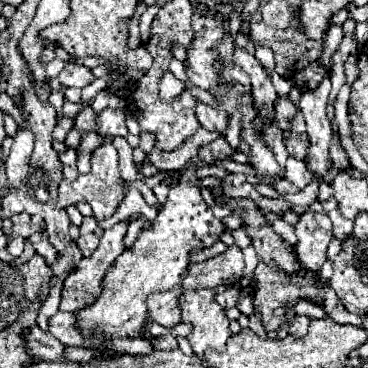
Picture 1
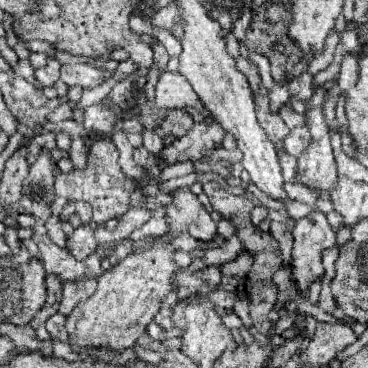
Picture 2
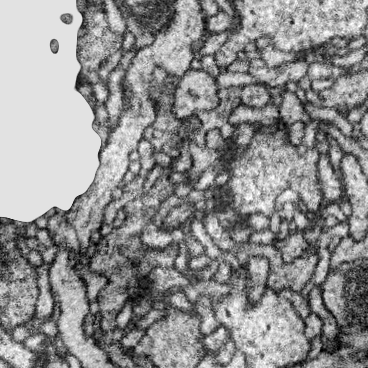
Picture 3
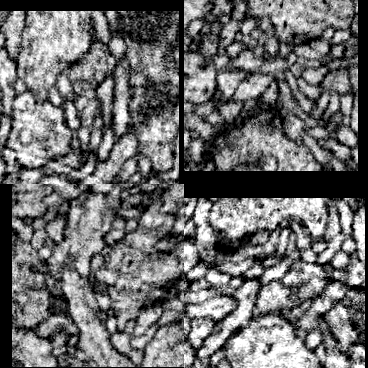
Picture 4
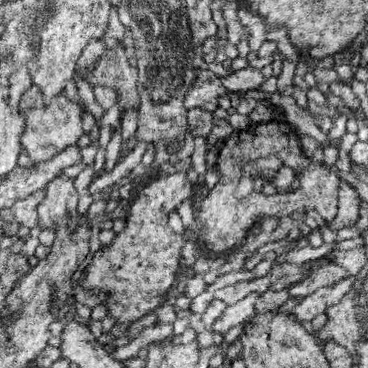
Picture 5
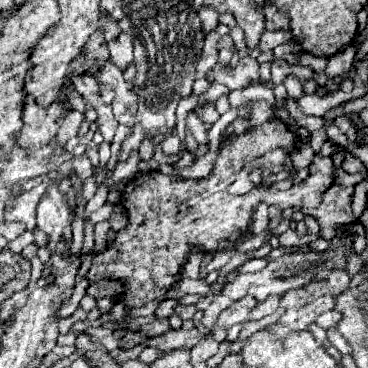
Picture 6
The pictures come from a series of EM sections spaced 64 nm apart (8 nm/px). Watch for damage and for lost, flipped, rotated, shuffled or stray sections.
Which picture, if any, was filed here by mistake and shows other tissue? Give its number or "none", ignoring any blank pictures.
none

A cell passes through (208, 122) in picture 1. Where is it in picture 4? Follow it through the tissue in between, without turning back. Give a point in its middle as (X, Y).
(194, 80)

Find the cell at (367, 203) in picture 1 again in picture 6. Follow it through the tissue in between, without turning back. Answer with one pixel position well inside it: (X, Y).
(25, 209)

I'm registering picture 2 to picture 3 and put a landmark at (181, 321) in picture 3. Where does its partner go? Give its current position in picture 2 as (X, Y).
(189, 320)

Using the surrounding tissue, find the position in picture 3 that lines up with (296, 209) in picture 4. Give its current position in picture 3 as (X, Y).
(295, 185)

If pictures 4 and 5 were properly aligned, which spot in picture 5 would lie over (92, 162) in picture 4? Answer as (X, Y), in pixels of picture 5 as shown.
(102, 152)

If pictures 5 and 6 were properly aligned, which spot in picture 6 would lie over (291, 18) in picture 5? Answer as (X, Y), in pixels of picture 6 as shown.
(288, 15)

